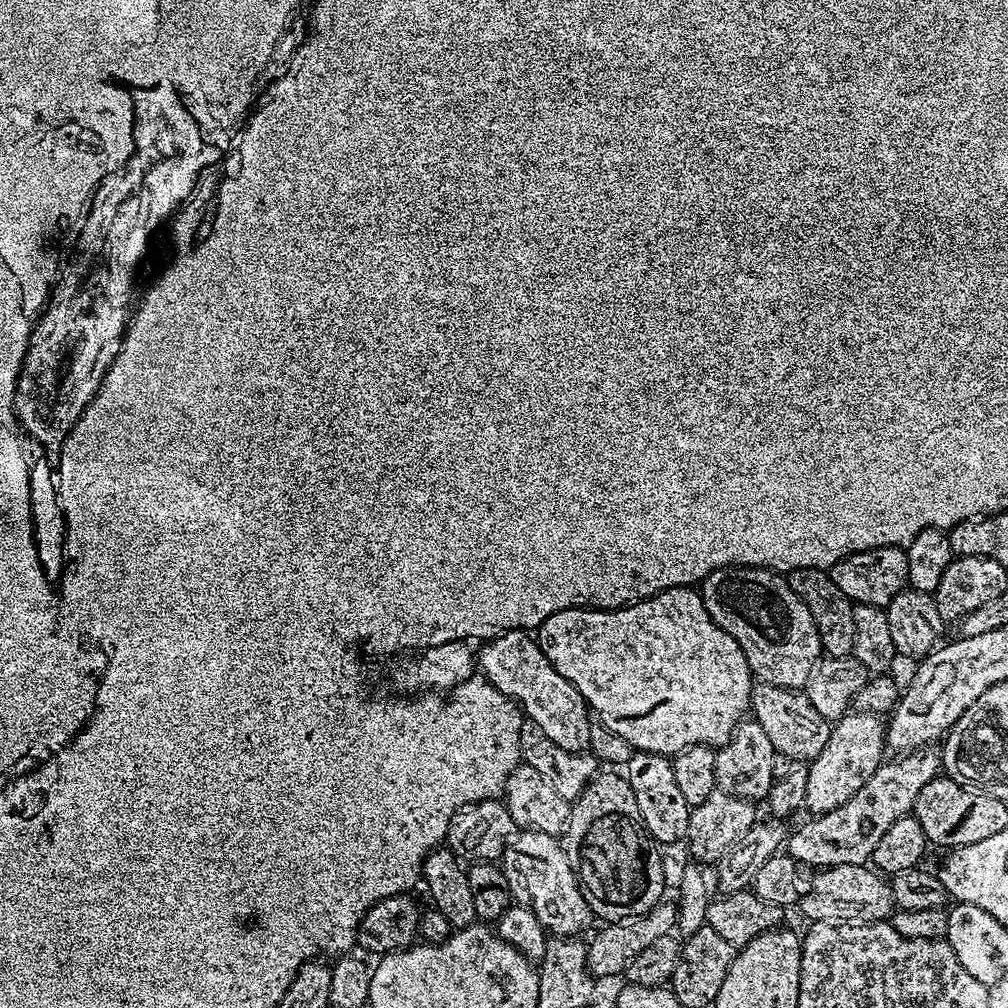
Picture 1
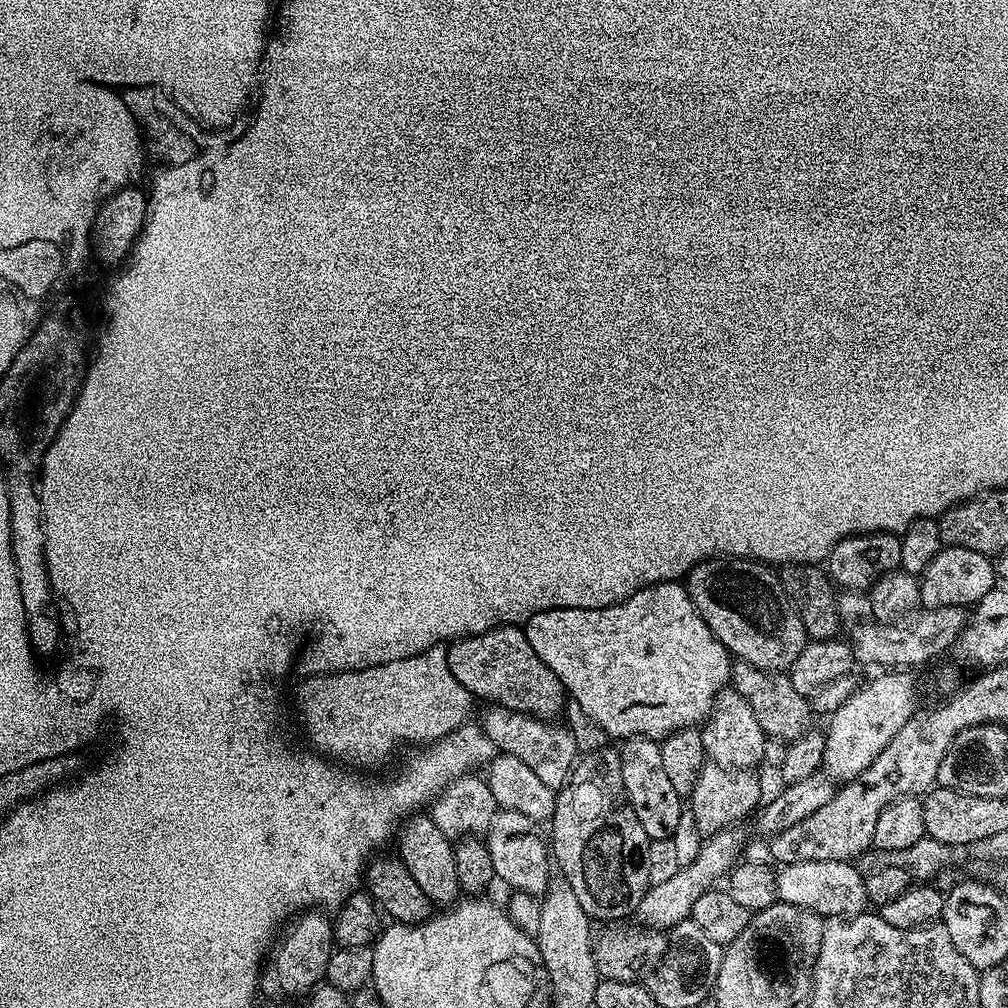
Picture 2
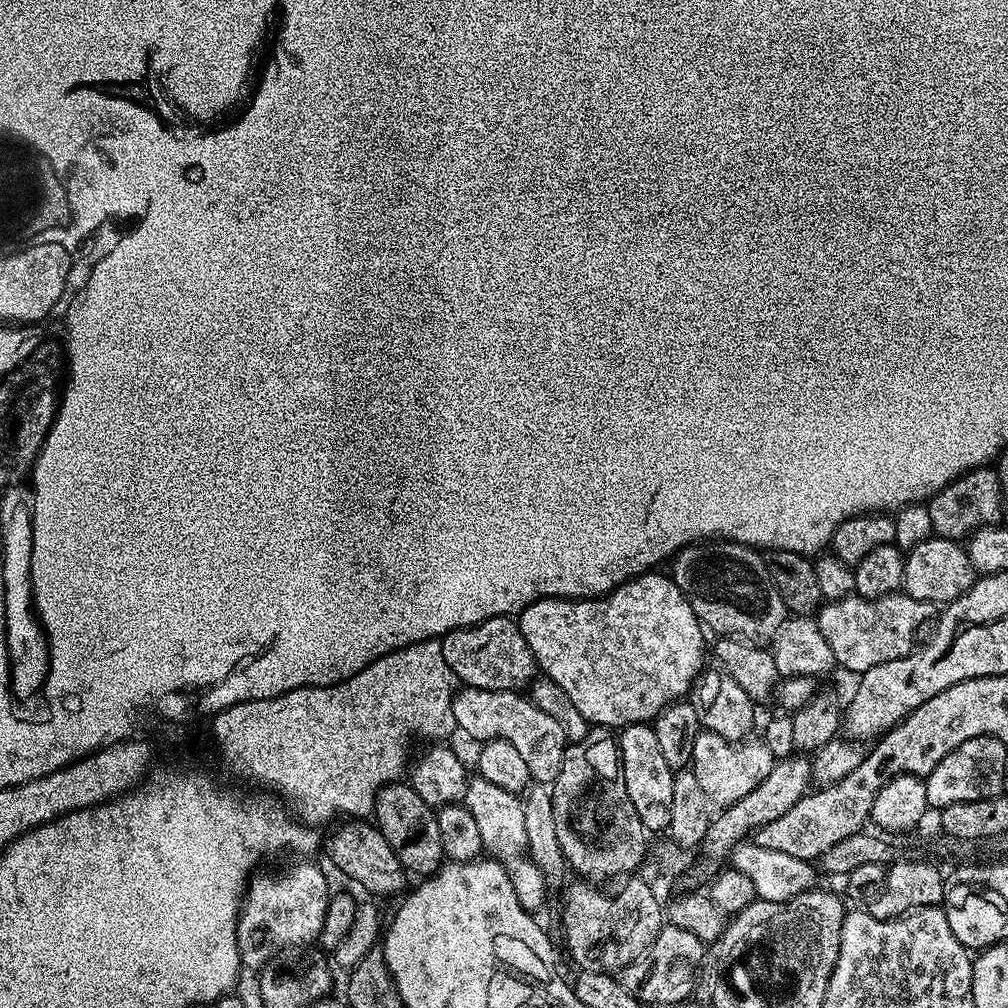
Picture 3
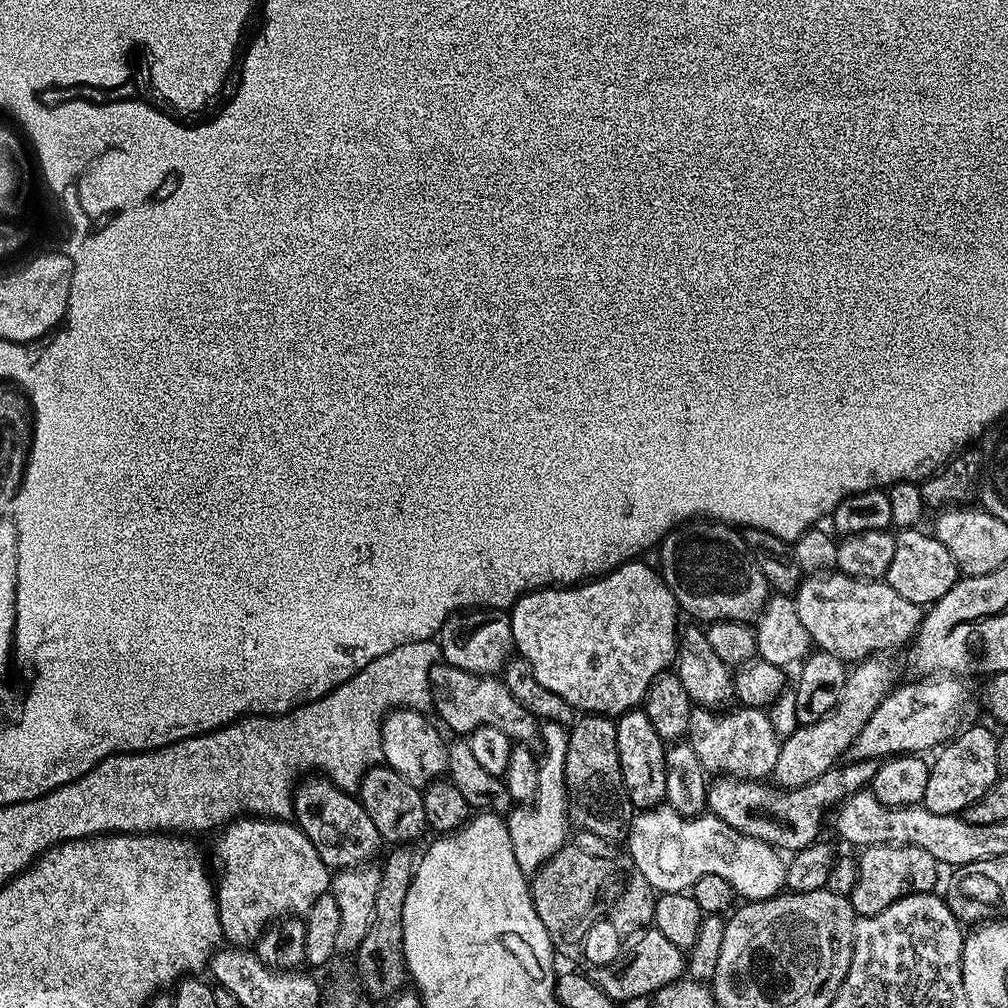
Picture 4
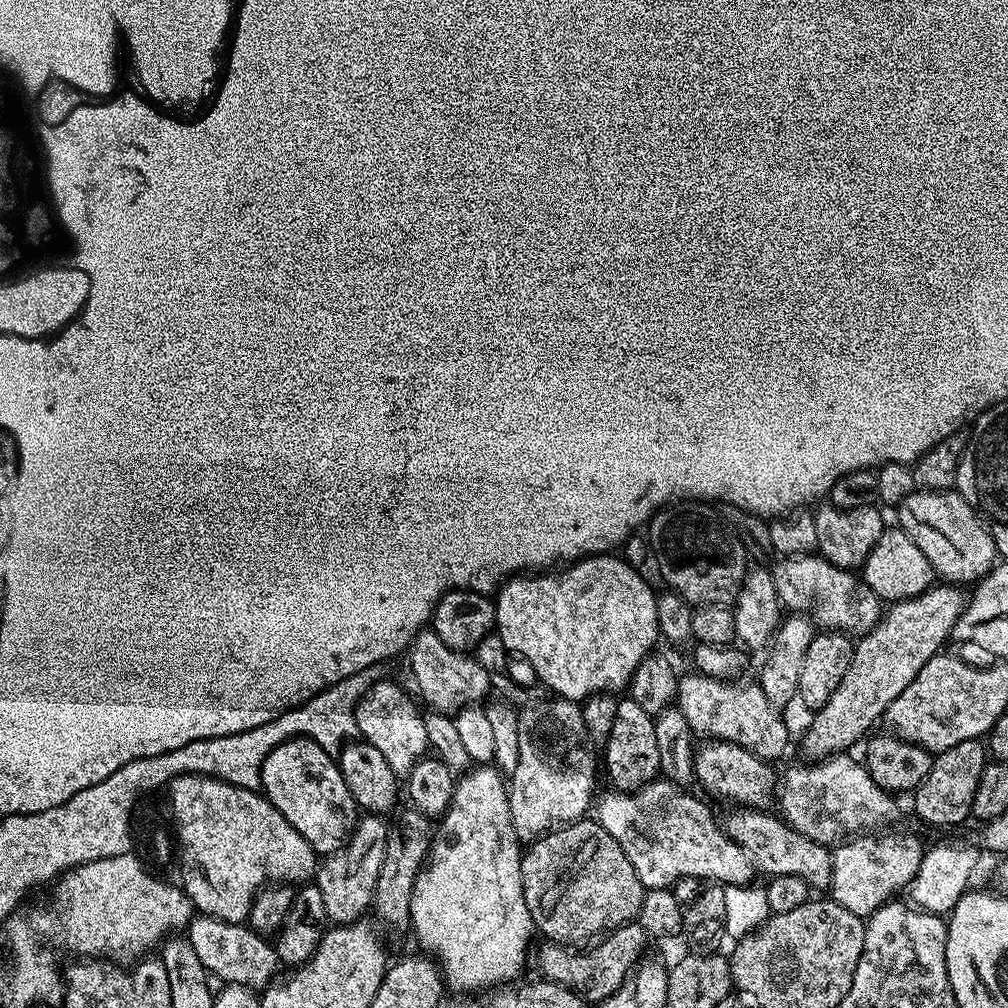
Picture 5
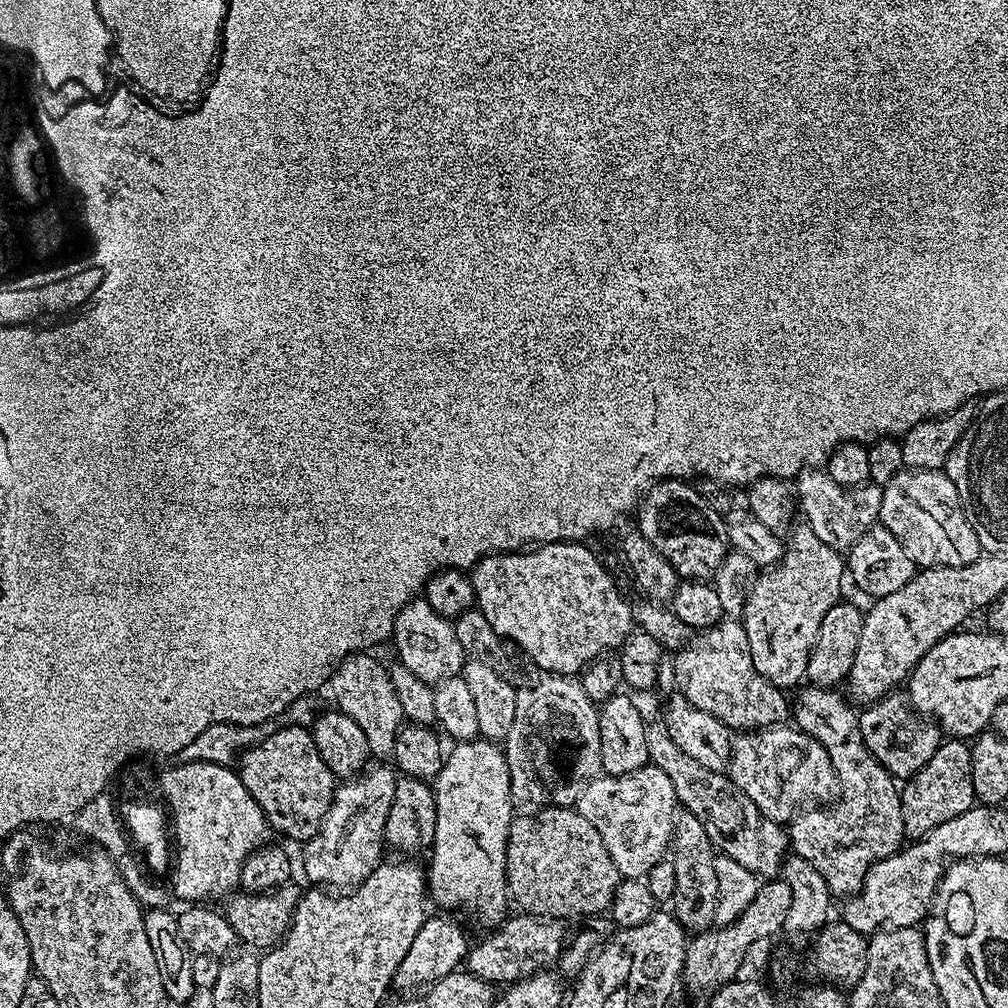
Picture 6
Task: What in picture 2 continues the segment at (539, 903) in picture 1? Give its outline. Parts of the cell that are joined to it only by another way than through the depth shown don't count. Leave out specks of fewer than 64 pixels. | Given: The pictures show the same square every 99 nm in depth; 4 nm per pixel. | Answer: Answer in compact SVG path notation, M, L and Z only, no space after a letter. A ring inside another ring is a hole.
M500 810L496 812L486 833L490 862L494 862L496 880L505 880L510 886L509 889L517 892L543 894L548 891L554 876L549 845L545 837L543 840L538 833L532 832L535 828L538 828L537 821L526 818L526 814Z

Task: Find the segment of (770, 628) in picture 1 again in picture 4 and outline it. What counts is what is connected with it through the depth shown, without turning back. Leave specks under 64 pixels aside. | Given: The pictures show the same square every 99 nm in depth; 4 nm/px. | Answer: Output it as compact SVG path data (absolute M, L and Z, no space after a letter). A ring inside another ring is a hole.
M700 518L695 522L685 522L675 528L672 531L665 534L664 539L660 541L658 545L658 553L660 552L660 569L658 568L658 575L668 588L668 591L674 594L679 611L684 612L696 622L715 622L717 620L739 620L741 622L752 622L757 619L760 613L763 611L765 604L770 597L770 589L766 578L762 574L762 570L758 570L758 562L756 557L753 556L751 548L746 546L746 542L741 536L741 533L737 531L735 527L722 524L719 522L709 522L707 519Z

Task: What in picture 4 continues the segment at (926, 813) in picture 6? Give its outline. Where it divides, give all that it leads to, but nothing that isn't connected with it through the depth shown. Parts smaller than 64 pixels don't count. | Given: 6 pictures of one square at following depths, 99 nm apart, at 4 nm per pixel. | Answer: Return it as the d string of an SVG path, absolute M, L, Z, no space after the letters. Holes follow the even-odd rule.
M984 726L967 728L965 727L936 754L936 760L933 759L929 767L926 794L922 804L931 813L943 816L959 815L986 794L990 786L999 779L997 735Z

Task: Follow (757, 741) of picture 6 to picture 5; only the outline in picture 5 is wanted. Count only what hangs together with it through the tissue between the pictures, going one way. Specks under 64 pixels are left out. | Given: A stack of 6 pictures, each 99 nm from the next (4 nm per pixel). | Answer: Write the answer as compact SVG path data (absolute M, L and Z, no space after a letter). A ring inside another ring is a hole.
M837 754L815 762L803 762L788 768L784 772L784 781L778 784L779 815L798 834L810 838L814 842L825 846L835 846L845 839L848 834L868 834L873 830L884 830L900 816L900 808L896 805L897 797L880 788L870 778L868 769L852 754Z

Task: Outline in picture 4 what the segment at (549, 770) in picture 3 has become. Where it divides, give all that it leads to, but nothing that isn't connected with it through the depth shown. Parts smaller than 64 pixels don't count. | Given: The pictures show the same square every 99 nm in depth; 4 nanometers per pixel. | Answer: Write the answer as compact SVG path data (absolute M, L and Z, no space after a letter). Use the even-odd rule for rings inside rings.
M437 662L433 664L430 670L430 686L432 687L431 707L436 708L440 715L439 723L450 731L452 734L470 734L475 728L482 726L494 726L494 730L502 730L513 742L532 742L538 736L538 720L535 720L522 705L516 701L516 696L500 681L496 676L479 676L466 670L458 670L452 664Z

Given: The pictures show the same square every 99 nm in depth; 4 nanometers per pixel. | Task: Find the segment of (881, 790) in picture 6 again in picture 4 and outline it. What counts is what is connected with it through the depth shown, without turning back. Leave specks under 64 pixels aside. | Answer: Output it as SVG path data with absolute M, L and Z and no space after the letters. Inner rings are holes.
M873 844L865 847L856 864L856 884L850 899L857 917L873 916L913 892L932 892L936 884L936 859L909 844Z

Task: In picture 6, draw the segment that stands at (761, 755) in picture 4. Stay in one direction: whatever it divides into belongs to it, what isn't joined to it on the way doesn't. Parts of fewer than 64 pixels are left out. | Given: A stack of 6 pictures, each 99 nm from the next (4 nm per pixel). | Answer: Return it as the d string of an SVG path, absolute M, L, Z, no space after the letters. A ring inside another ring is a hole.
M725 618L712 628L693 635L685 648L674 655L674 678L679 695L688 699L698 710L706 710L729 730L759 730L780 726L790 716L790 700L758 670L750 658L746 630L736 618Z

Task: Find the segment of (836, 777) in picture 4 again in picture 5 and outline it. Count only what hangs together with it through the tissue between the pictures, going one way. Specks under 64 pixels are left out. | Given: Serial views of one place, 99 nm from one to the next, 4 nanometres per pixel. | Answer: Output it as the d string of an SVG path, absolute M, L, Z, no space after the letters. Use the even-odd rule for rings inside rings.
M709 739L701 743L695 749L693 770L695 783L701 784L712 796L721 796L724 800L732 800L733 805L759 808L769 807L768 803L774 800L774 780L768 777L769 765L760 757L755 756L750 750L746 750L737 744L731 744L725 740Z

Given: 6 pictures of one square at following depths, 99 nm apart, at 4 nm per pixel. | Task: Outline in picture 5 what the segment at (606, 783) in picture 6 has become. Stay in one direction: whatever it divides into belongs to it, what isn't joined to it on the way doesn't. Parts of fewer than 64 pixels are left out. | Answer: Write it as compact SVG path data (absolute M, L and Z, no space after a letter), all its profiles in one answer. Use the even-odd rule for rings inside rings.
M665 778L649 780L635 792L617 792L608 790L604 797L594 804L594 816L604 827L606 834L622 846L626 858L630 858L630 866L638 874L645 889L668 888L681 880L683 876L695 876L710 882L719 882L725 886L730 884L746 884L753 879L754 865L752 859L728 837L728 833L712 817L712 812L696 796L687 796L687 791L678 790L677 786Z

